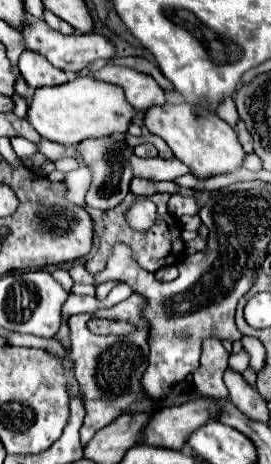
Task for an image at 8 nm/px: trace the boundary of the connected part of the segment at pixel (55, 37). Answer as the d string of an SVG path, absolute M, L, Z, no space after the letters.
M31 18L31 24L27 24L21 32L23 32L23 40L29 50L35 50L35 52L47 56L47 60L53 66L57 66L65 72L81 72L85 66L89 66L97 60L113 58L117 52L115 44L101 34L69 34L69 36L65 36L65 34L53 30L51 26L47 26L47 22L37 20L37 18Z

